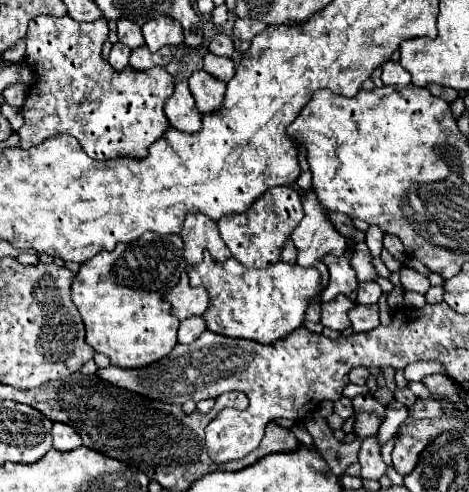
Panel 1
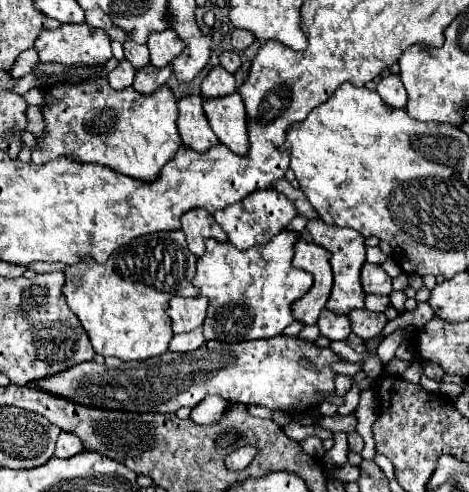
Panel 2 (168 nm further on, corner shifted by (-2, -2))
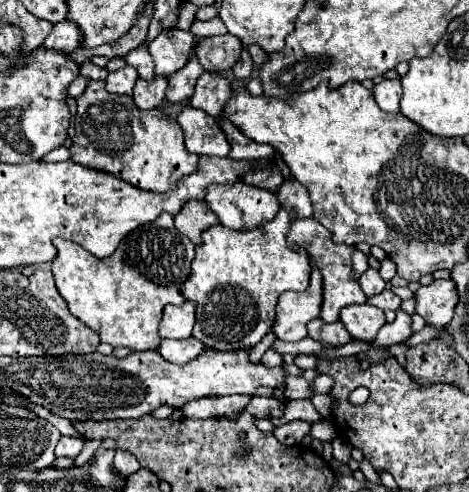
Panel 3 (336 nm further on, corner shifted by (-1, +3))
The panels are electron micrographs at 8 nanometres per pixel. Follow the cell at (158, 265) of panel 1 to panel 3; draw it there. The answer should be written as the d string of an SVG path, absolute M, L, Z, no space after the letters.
M161 214L155 222L133 230L109 258L97 258L91 252L87 252L83 246L71 240L55 238L53 244L57 246L57 252L59 252L57 258L53 260L55 286L59 294L65 298L65 302L69 304L71 314L77 316L93 332L97 332L101 342L107 342L113 348L123 346L123 348L129 348L131 352L157 350L161 342L159 324L163 318L163 306L185 302L181 294L181 286L189 278L191 262L195 258L193 242L185 238L181 232L177 232L173 224L173 216Z

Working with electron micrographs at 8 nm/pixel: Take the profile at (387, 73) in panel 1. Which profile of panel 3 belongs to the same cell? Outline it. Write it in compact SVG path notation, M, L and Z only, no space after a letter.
M399 78L393 80L381 80L373 88L375 102L379 104L381 110L385 112L399 112L399 102L401 102L401 82Z

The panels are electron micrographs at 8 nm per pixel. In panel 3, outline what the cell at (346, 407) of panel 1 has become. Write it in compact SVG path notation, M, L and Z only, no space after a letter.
M315 394L313 396L313 406L319 410L319 414L325 418L331 412L331 398L327 394Z

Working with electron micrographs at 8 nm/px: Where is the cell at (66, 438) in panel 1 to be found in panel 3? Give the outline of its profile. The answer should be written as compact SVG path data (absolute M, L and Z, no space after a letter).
M63 436L57 444L57 450L55 450L55 456L61 458L61 456L71 456L71 458L77 458L79 452L83 450L83 440L81 438L75 438L75 436Z

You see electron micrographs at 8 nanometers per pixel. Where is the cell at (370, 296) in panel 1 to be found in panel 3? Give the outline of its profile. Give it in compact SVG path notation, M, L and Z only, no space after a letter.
M383 290L381 294L375 294L371 298L367 298L367 304L381 308L381 310L397 310L401 304L401 298L393 292L393 290Z

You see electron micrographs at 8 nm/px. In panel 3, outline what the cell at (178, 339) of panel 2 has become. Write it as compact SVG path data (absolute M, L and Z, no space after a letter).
M193 336L185 338L185 340L169 340L165 338L159 346L159 354L169 360L169 362L177 362L177 364L185 364L191 362L193 358L197 358L197 354L201 354L201 350L205 348L205 344Z

